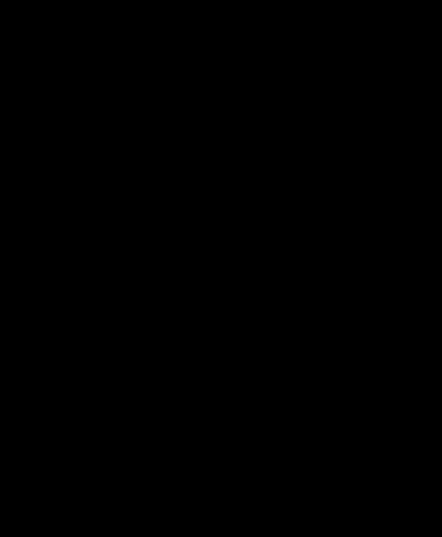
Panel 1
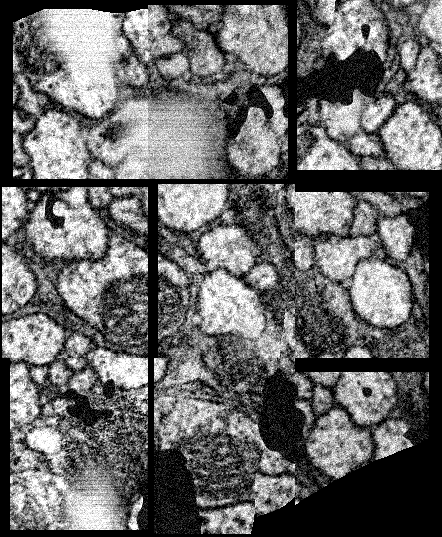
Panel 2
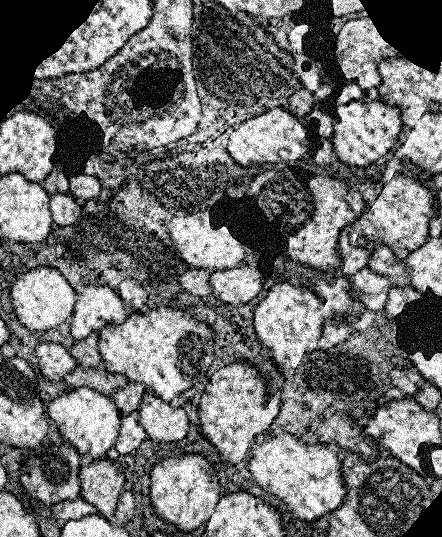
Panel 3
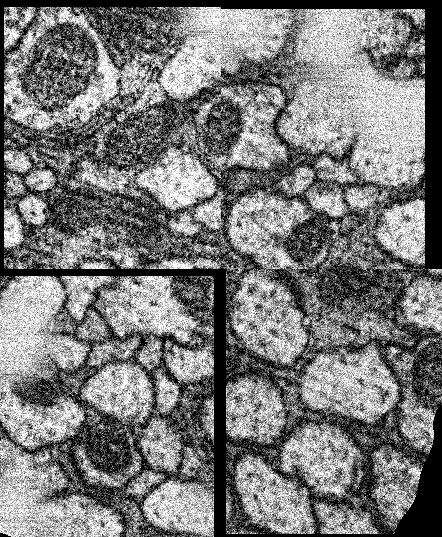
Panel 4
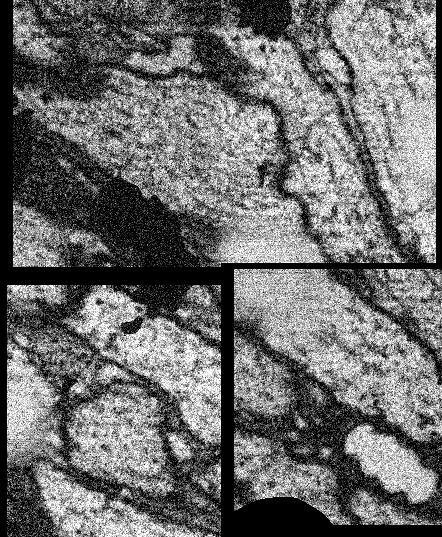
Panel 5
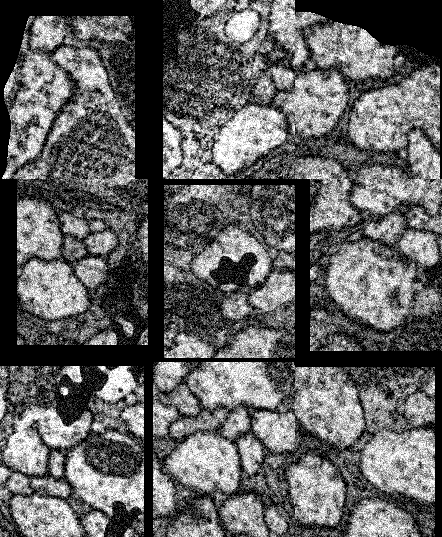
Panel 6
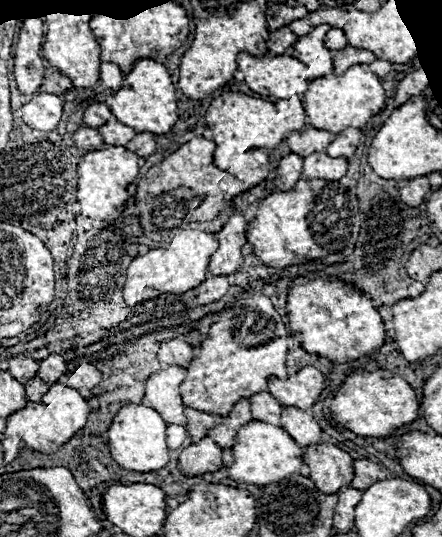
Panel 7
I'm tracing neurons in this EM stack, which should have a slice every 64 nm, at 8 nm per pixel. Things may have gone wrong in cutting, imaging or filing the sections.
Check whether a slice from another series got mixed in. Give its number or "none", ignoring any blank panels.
5

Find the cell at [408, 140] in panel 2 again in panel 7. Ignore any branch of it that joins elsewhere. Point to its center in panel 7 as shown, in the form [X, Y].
[264, 454]

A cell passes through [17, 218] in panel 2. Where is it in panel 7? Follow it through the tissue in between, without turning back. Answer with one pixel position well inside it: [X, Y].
[281, 76]

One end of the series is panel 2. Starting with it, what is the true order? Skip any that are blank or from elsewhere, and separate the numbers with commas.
2, 6, 3, 4, 7

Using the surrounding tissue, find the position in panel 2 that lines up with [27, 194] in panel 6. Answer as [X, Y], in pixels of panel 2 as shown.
[306, 472]

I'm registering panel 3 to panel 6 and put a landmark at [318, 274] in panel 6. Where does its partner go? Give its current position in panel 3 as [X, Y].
[248, 307]

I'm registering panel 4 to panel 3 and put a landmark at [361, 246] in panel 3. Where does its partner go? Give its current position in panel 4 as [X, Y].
[298, 168]

